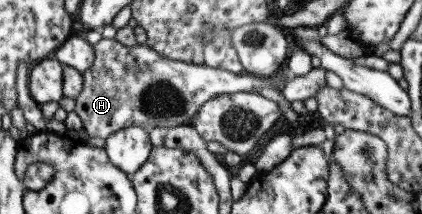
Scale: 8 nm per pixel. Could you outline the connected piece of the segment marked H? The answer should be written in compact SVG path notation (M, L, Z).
M99 39L93 46L94 59L82 73L81 93L75 98L73 113L81 120L82 130L88 137L107 139L117 130L139 126L148 132L156 127L183 126L201 105L219 95L249 93L261 86L273 86L283 77L233 74L193 63L169 60L146 44L123 46L115 39Z

